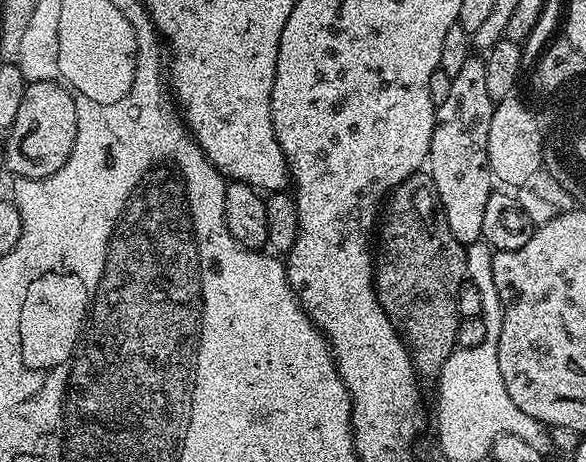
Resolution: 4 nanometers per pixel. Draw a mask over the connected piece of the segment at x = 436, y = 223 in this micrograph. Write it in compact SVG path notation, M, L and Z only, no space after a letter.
M429 171L414 172L400 186L392 189L380 212L380 227L376 232L376 255L374 257L374 289L384 314L410 350L410 361L419 377L437 377L438 371L448 362L454 349L459 347L457 328L460 317L456 298L460 286L467 279L466 249L448 230L448 218L444 218L444 206L432 182Z

